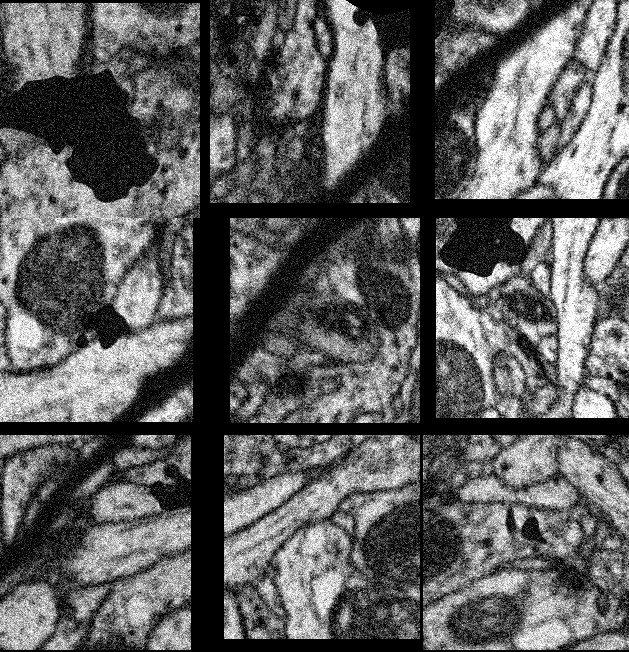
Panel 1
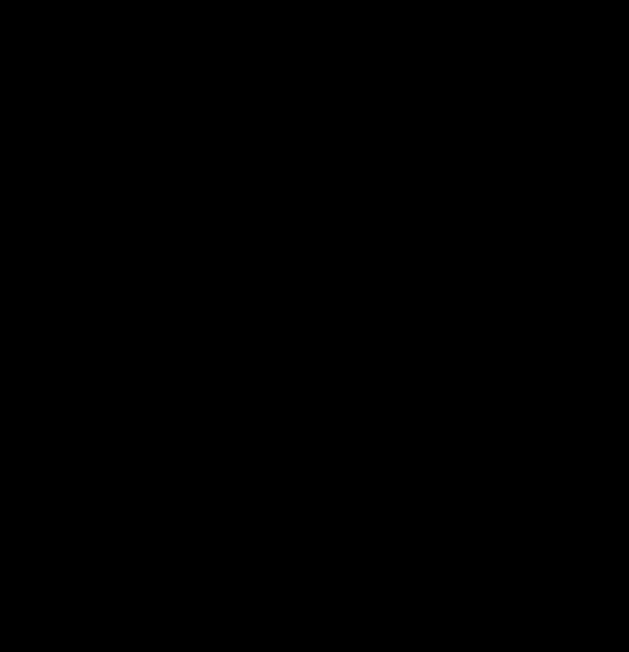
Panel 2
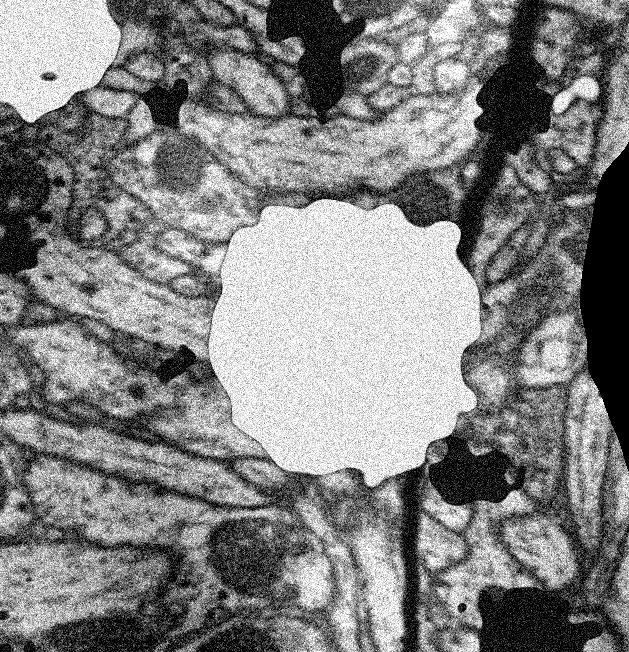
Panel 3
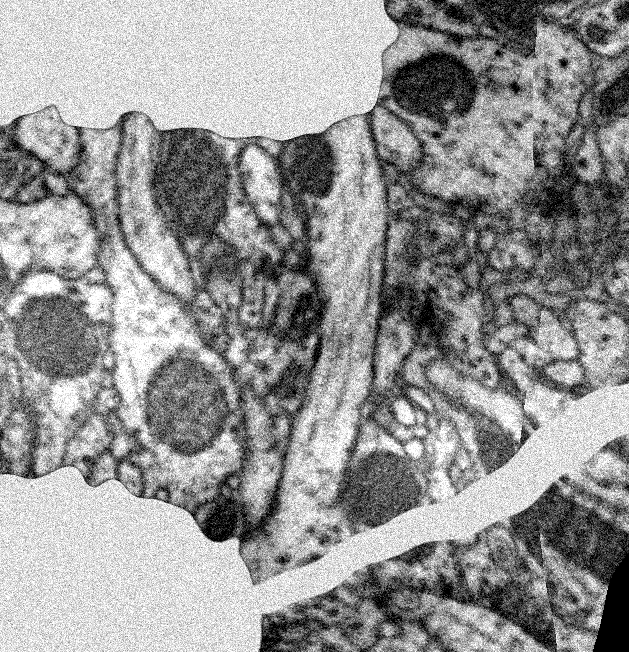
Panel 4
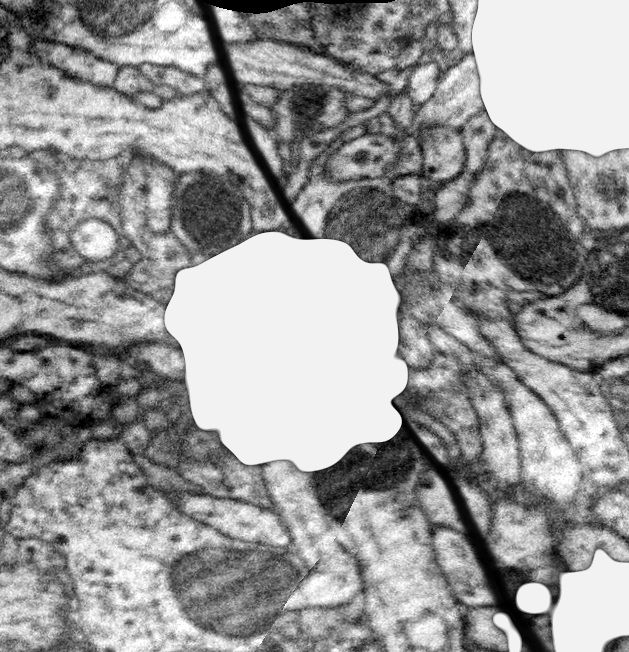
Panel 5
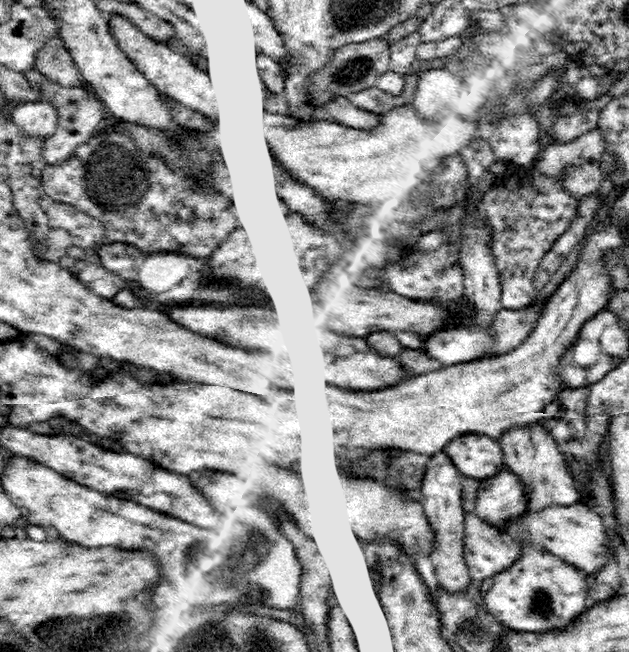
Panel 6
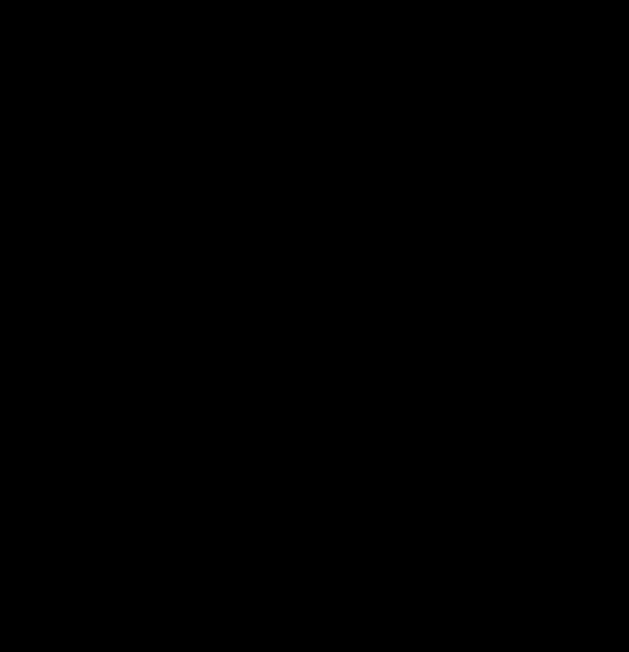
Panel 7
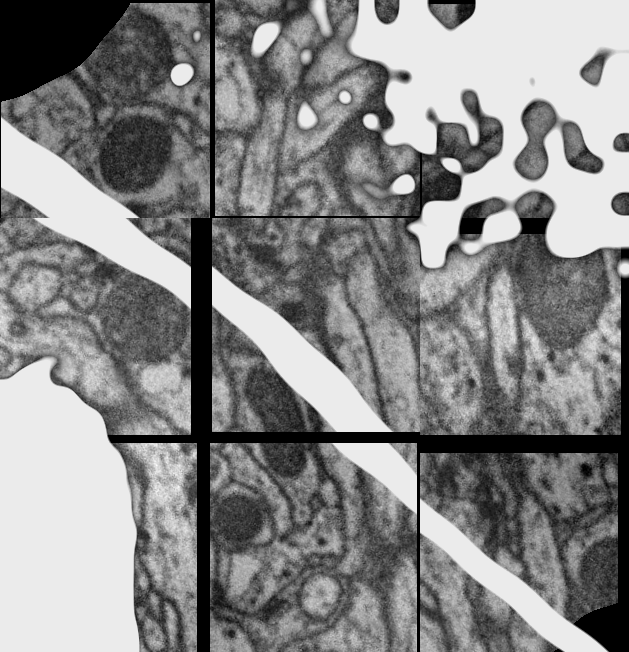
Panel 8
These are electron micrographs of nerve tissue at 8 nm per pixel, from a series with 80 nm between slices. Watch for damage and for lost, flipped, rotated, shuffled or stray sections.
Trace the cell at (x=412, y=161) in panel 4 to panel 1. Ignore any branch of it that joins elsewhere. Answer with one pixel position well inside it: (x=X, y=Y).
(x=136, y=298)

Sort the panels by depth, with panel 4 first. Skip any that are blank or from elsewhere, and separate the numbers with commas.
4, 1, 5, 8, 3, 6

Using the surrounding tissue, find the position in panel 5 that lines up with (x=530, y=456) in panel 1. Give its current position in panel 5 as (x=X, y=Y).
(x=435, y=142)

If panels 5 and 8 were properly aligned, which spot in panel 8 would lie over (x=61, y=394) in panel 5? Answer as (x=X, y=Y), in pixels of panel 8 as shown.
(x=472, y=527)

